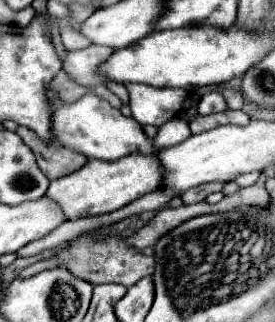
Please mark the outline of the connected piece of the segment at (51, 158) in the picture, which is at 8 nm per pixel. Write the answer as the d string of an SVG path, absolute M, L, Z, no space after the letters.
M17 127L17 135L25 141L25 145L35 153L37 157L37 165L39 169L49 177L49 179L59 179L65 177L77 169L81 169L87 161L87 157L83 157L77 151L69 151L65 147L57 147L57 145L49 145L43 143L43 139L39 139L31 129L27 127Z

